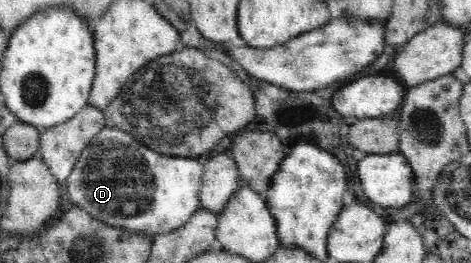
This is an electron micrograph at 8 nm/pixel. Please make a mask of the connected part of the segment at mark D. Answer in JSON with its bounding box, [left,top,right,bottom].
[65,126,202,236]

